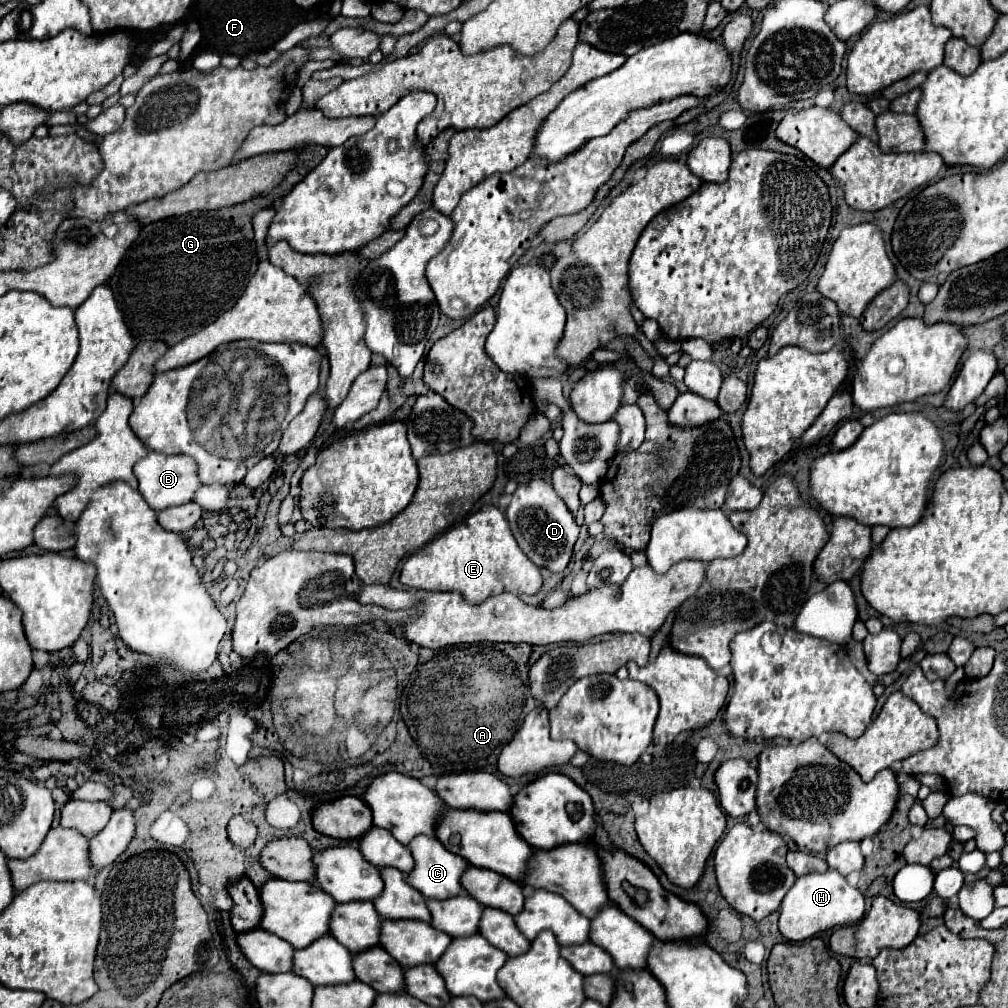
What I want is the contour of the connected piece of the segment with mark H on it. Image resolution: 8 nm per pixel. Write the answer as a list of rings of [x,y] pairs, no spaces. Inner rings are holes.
[[[828,869],[826,873],[810,873],[796,879],[792,889],[782,899],[778,927],[788,941],[804,941],[820,931],[856,923],[862,919],[862,915],[864,915],[862,893],[856,887],[848,885],[848,881],[834,869]]]

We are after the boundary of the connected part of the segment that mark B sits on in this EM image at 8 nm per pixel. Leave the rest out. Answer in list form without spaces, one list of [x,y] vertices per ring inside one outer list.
[[[150,451],[142,461],[136,463],[134,473],[140,483],[140,493],[148,501],[148,505],[156,511],[162,511],[172,505],[184,505],[194,499],[194,493],[200,489],[198,465],[188,455],[162,455],[158,451]]]

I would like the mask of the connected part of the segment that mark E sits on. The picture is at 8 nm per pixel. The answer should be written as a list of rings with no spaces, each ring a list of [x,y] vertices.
[[[484,505],[466,521],[454,525],[426,543],[420,551],[412,553],[400,571],[400,583],[424,591],[458,591],[466,601],[482,603],[486,597],[502,591],[534,595],[542,585],[542,575],[518,549],[504,513],[494,505]]]

